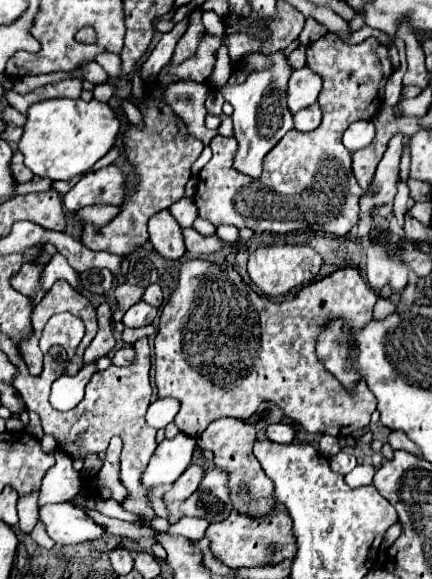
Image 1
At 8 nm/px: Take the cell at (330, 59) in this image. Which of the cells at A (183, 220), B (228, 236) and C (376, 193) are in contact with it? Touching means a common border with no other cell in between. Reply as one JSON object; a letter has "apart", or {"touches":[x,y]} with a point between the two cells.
{"A":{"touches":[195,206]},"B":{"touches":[228,224]},"C":{"touches":[359,205]}}

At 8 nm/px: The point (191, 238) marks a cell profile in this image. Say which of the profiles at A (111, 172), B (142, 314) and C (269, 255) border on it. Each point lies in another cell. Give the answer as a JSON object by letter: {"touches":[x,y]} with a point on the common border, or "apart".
{"A":"apart","B":"apart","C":"apart"}

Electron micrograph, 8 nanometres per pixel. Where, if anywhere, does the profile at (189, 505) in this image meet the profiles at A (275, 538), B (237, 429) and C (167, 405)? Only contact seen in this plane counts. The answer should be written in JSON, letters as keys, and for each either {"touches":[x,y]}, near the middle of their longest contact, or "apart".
{"A":{"touches":[222,519]},"B":{"touches":[228,483]},"C":"apart"}

